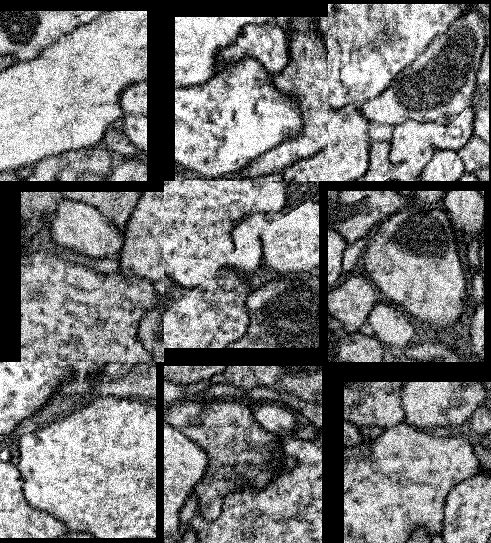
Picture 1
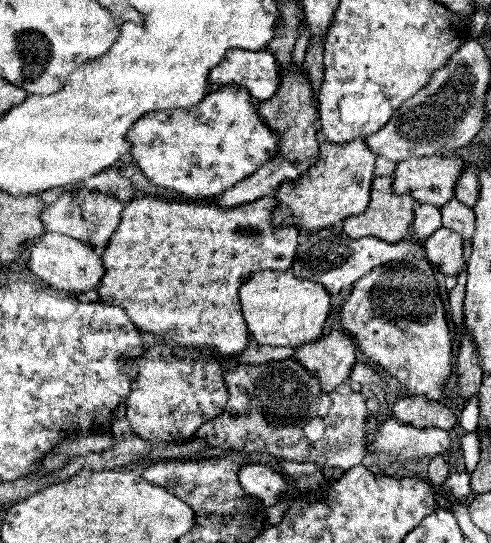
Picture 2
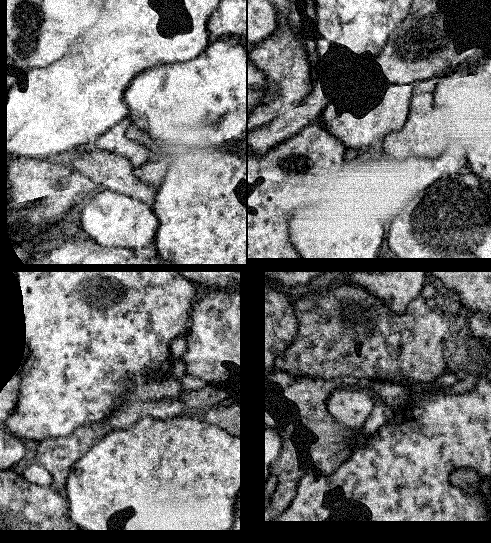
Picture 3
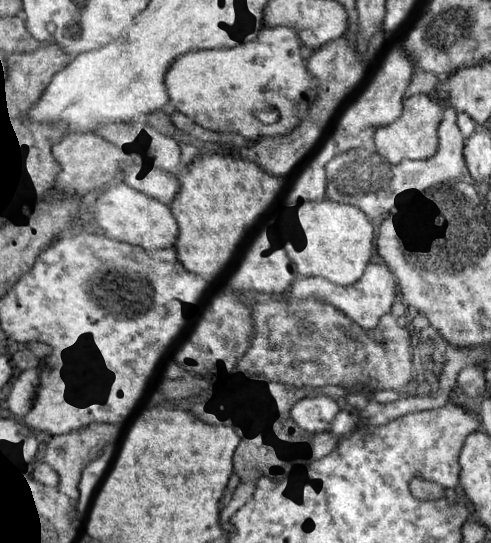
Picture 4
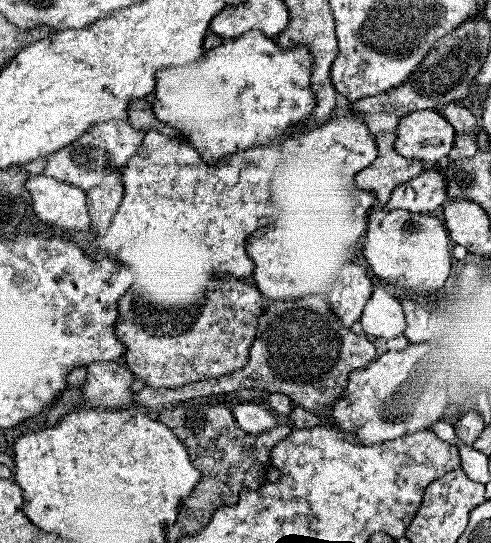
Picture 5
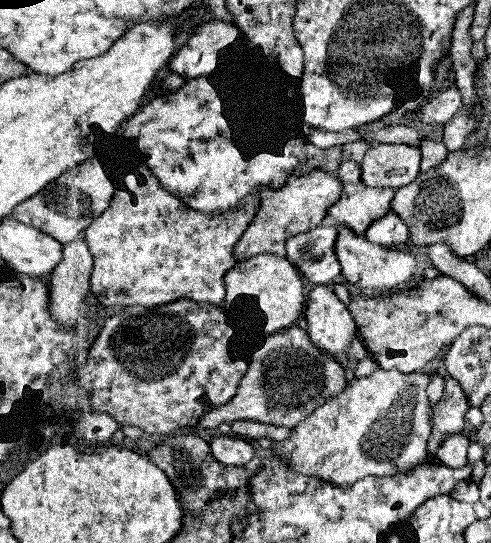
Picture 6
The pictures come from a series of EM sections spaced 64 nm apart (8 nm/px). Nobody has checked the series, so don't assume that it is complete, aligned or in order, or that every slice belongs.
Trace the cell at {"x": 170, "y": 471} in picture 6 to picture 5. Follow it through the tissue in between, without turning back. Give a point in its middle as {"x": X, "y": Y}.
{"x": 230, "y": 460}

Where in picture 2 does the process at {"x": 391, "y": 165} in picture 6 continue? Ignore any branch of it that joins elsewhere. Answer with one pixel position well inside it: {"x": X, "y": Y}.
{"x": 430, "y": 181}

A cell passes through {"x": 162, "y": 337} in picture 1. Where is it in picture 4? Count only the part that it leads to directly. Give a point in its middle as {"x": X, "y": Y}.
{"x": 216, "y": 324}

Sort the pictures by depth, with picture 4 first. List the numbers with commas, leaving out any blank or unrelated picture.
4, 3, 2, 1, 5, 6

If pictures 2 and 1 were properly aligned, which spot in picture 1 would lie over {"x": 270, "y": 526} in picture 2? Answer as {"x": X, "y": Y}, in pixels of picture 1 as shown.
{"x": 291, "y": 468}

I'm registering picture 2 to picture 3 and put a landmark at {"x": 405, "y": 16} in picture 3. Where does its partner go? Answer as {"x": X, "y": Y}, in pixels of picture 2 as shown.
{"x": 414, "y": 90}

